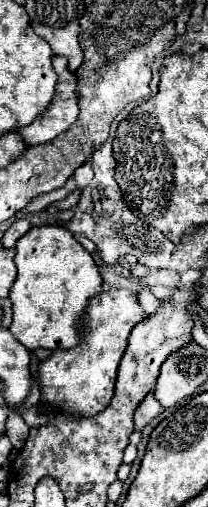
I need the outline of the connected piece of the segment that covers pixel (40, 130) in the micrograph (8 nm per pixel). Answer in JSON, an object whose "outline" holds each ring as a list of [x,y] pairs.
{"outline":[[[52,58],[54,72],[58,76],[54,100],[30,126],[22,126],[16,132],[22,136],[26,146],[44,144],[54,140],[58,134],[66,132],[78,118],[78,100],[76,100],[76,76],[68,70],[66,58]]]}

